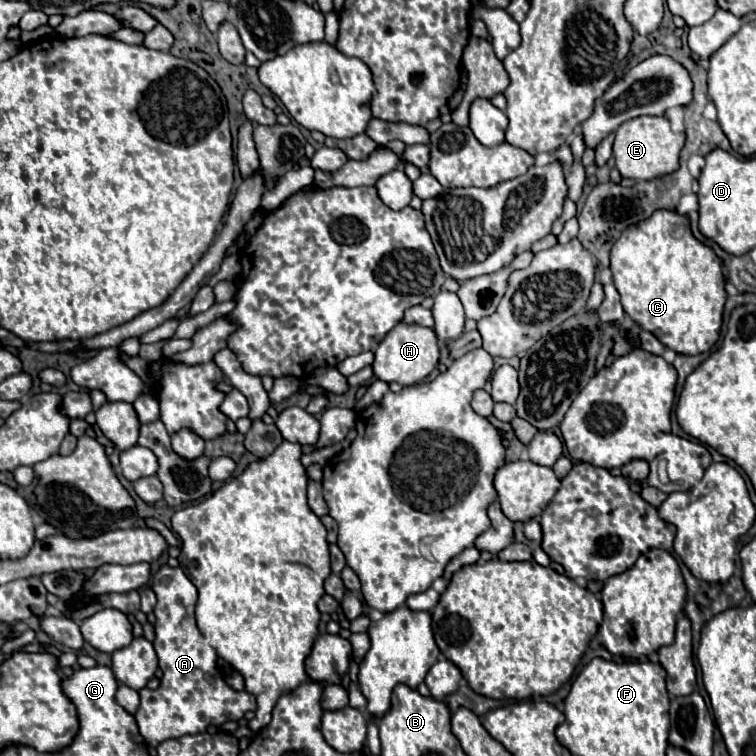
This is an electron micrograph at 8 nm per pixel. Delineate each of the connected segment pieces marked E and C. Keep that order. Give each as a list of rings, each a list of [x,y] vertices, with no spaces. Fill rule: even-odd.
[[[636,117],[630,121],[624,121],[616,129],[614,139],[614,159],[616,169],[622,177],[646,181],[656,179],[660,175],[672,173],[678,169],[678,153],[684,147],[684,135],[672,133],[670,121],[666,117]]]
[[[658,209],[652,217],[628,225],[620,239],[612,245],[610,251],[610,271],[614,287],[622,297],[622,307],[626,315],[640,325],[642,329],[654,333],[668,349],[686,355],[698,355],[708,351],[720,335],[722,327],[722,309],[726,303],[722,263],[710,245],[700,243],[690,229],[690,219],[676,211]]]

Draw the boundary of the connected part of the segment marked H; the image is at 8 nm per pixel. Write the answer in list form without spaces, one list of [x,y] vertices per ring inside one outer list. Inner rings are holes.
[[[398,323],[378,345],[376,349],[376,359],[372,363],[374,375],[386,383],[396,381],[398,385],[406,387],[406,385],[416,385],[420,381],[424,381],[432,369],[438,365],[438,357],[440,357],[440,347],[436,341],[436,333],[430,327],[422,327],[422,325],[406,325],[406,323]]]

